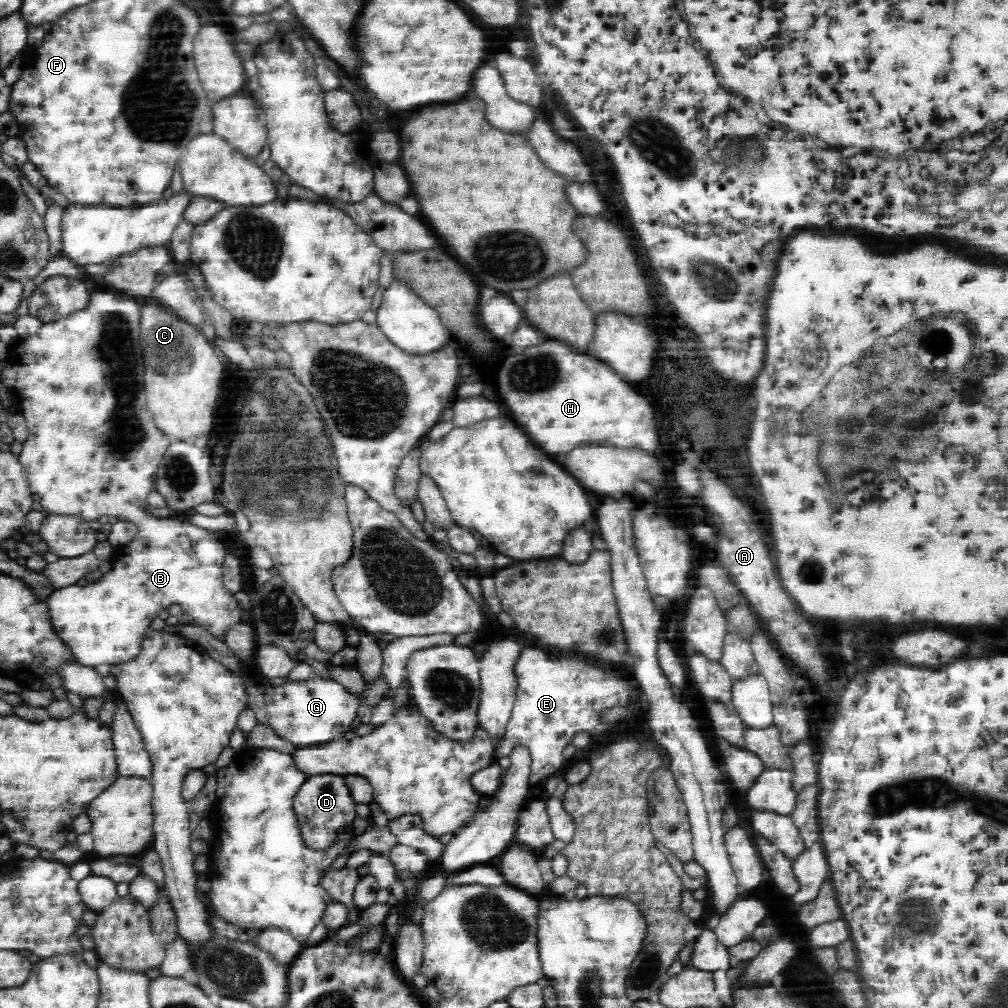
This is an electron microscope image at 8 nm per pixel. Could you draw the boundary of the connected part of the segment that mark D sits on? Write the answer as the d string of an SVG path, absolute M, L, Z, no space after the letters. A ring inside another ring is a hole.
M312 773L293 798L293 809L303 841L312 849L325 849L335 839L337 830L356 818L355 805L345 776Z

